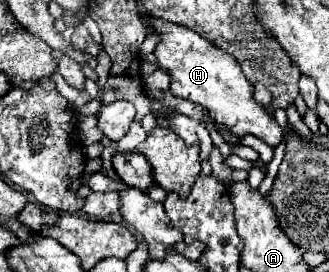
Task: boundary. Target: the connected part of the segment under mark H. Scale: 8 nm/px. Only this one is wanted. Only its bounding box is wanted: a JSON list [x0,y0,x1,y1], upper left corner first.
[151,18,283,148]

